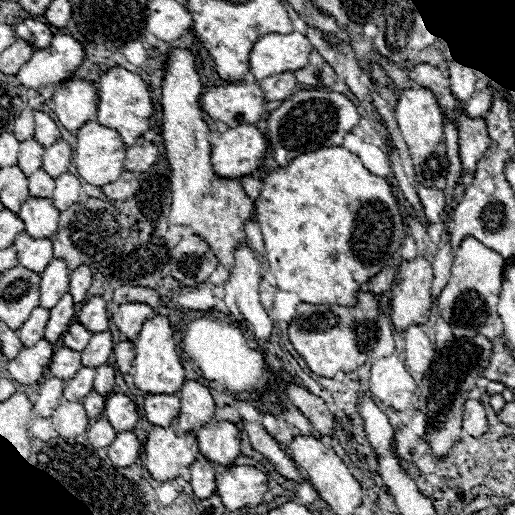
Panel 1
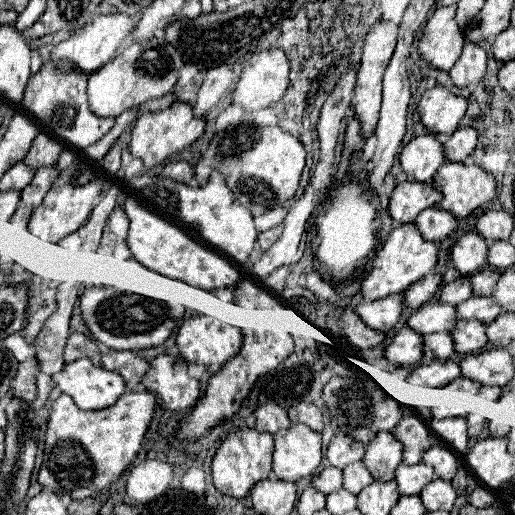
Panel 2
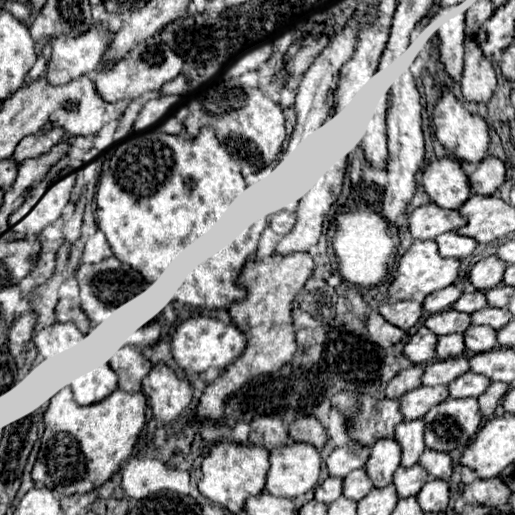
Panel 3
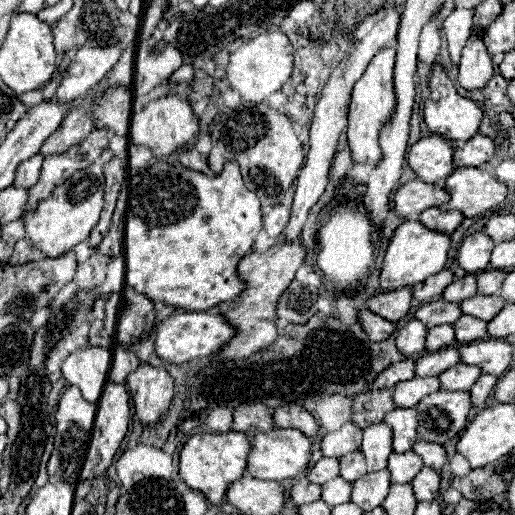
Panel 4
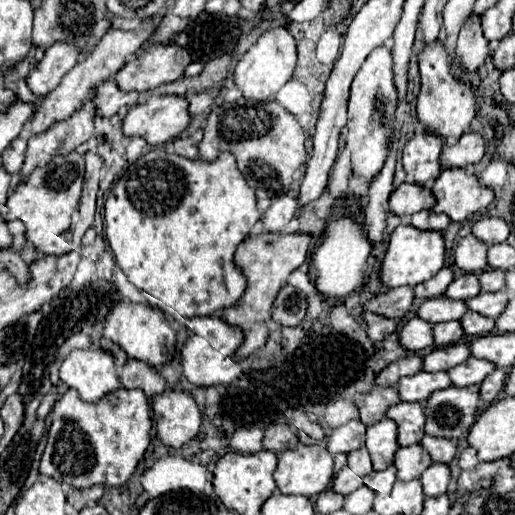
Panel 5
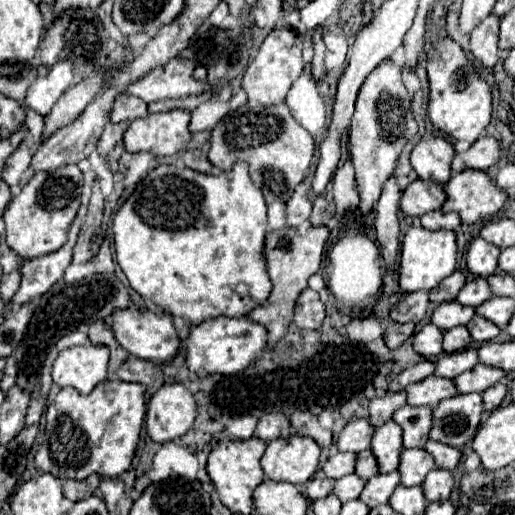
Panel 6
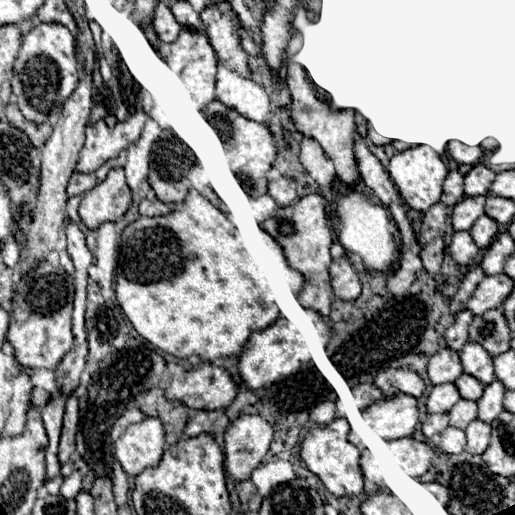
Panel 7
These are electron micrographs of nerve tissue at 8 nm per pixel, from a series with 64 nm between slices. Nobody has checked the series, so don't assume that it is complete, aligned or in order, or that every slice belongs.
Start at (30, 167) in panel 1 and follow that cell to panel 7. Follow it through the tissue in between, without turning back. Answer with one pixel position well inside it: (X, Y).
(465, 412)

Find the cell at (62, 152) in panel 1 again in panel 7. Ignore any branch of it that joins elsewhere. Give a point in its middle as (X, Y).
(443, 397)

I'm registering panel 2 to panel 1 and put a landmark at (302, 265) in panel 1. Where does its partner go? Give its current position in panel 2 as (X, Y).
(222, 238)

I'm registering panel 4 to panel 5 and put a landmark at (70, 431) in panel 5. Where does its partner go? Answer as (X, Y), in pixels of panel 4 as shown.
(75, 430)

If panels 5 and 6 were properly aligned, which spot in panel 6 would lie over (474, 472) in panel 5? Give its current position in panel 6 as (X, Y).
(473, 480)

